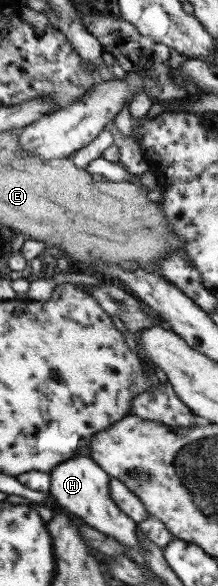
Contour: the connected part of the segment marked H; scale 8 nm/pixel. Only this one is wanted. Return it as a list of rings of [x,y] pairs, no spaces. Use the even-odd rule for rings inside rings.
[[[72,456],[55,464],[48,474],[50,487],[47,493],[53,497],[57,506],[73,516],[75,520],[82,520],[85,525],[120,543],[126,549],[126,556],[133,563],[149,568],[146,567],[144,549],[136,536],[136,523],[110,498],[109,481],[111,479],[89,456]]]

